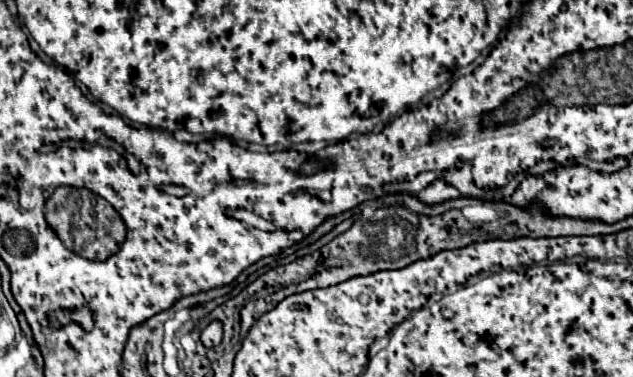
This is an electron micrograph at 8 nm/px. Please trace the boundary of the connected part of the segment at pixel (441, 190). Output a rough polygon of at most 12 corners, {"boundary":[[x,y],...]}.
{"boundary":[[445,178],[433,180],[415,196],[435,204],[457,198],[459,190]]}

